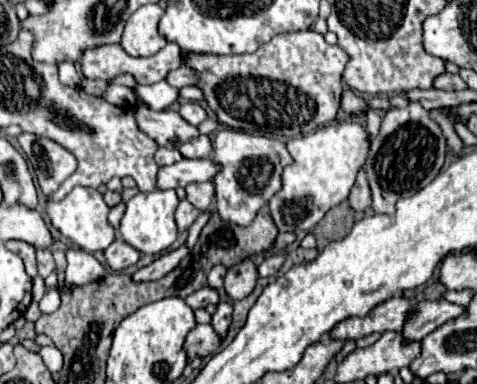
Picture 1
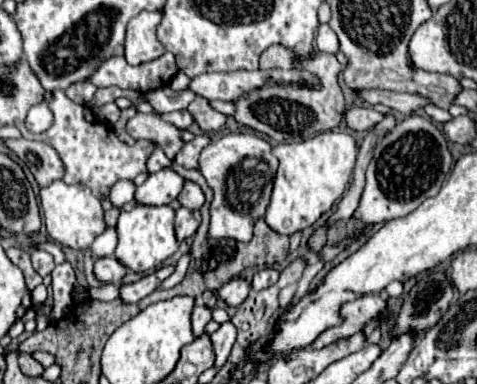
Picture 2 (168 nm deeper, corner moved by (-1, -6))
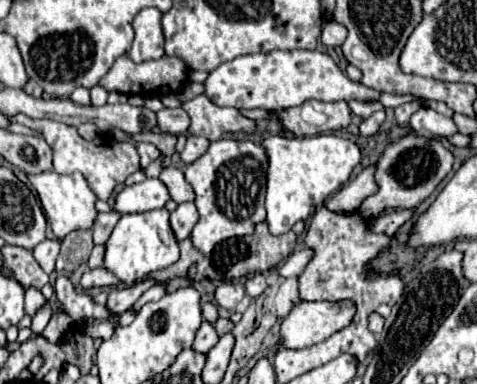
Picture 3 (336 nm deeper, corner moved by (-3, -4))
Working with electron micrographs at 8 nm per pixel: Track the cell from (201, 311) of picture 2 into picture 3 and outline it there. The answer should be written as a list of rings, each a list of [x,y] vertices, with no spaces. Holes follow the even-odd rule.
[[[202,320],[202,326],[200,326],[200,330],[198,330],[198,334],[196,334],[196,340],[194,340],[194,344],[192,344],[192,348],[196,350],[196,352],[202,352],[202,354],[206,354],[214,344],[218,342],[218,334],[216,334],[216,330],[214,330],[214,326],[210,324],[210,322],[206,322],[206,320]]]

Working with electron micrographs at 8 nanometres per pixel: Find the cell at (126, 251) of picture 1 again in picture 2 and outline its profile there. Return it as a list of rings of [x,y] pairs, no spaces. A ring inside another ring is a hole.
[[[100,258],[94,262],[94,276],[104,284],[118,284],[126,274],[126,268],[116,258]]]

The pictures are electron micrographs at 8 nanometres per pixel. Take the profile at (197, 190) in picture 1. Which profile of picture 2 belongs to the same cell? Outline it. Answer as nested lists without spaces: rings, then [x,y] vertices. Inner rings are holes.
[[[186,180],[180,194],[178,194],[178,202],[180,202],[180,206],[186,206],[190,210],[198,210],[204,204],[204,194],[198,188],[198,184]]]

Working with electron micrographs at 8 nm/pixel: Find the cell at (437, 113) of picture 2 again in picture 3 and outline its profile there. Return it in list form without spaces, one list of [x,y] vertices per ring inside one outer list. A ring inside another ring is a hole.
[[[382,94],[382,96],[380,96],[380,102],[382,102],[386,108],[396,108],[396,106],[400,106],[400,104],[406,104],[408,100],[420,100],[420,98],[416,98],[416,96],[412,96],[412,94],[402,94],[402,96]]]

